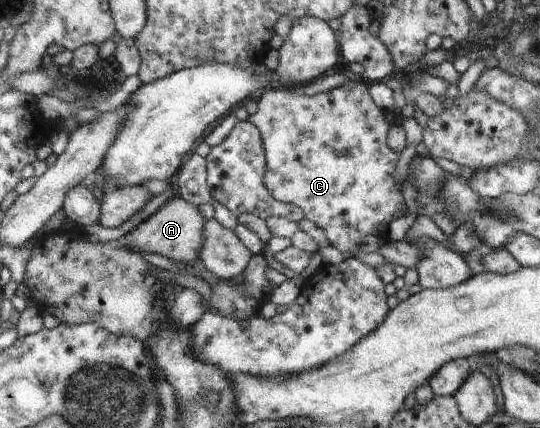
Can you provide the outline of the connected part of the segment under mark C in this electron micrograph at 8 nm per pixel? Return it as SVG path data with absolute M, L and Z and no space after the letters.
M353 77L349 81L345 81L341 87L335 87L329 91L318 93L317 95L297 95L291 93L287 87L275 85L274 87L266 89L257 101L257 111L249 115L247 121L251 121L257 129L260 129L261 135L264 138L264 146L266 149L266 159L268 161L268 172L265 173L265 185L268 186L269 193L280 202L297 205L303 209L305 217L312 221L316 226L321 228L327 235L327 240L330 245L343 251L343 253L359 253L361 251L361 241L369 235L373 235L377 231L377 227L385 228L391 219L397 219L399 213L405 213L407 208L403 203L403 195L401 195L401 186L395 181L394 173L395 165L397 165L398 153L391 151L387 147L387 131L389 131L389 123L385 119L385 111L381 111L377 107L377 103L373 101L370 92L371 84L362 78Z

